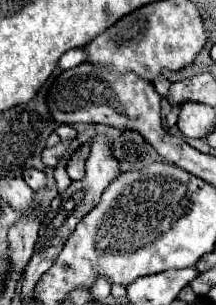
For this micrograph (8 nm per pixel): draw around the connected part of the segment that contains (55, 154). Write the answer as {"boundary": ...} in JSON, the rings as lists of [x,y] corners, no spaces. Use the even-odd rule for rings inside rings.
{"boundary":[[[61,141],[59,145],[55,145],[55,147],[51,147],[51,149],[43,149],[43,153],[41,153],[43,165],[45,165],[45,167],[55,167],[57,161],[65,155],[67,145],[69,145],[69,141]]]}

